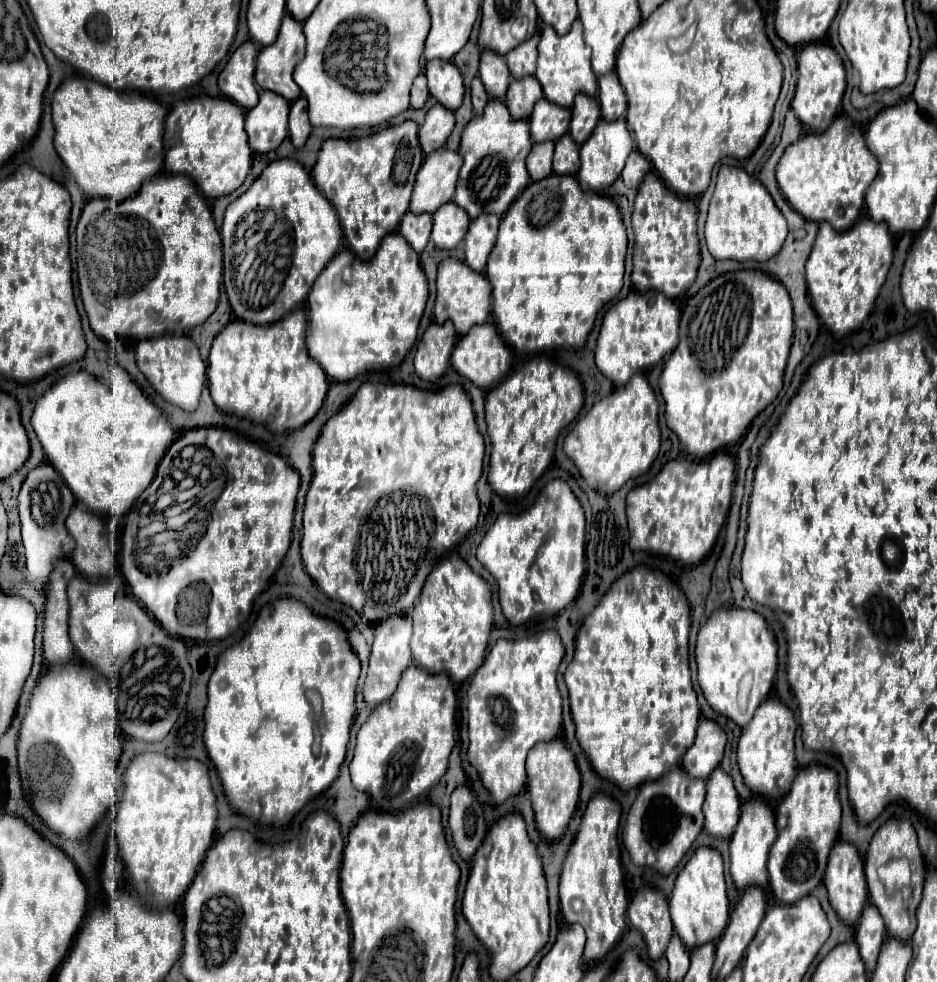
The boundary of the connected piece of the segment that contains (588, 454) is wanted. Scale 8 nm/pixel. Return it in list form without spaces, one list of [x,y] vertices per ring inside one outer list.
[[[645,373],[633,375],[625,387],[617,387],[611,395],[597,401],[591,411],[577,421],[563,443],[565,455],[577,465],[587,485],[607,495],[621,489],[625,481],[647,473],[659,447],[659,403]]]

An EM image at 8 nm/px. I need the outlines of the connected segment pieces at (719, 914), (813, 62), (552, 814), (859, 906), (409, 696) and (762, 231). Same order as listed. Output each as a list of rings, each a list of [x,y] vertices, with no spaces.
[[[699,847],[693,851],[693,855],[675,879],[675,887],[669,901],[669,913],[673,921],[673,931],[689,949],[707,941],[717,941],[721,937],[729,921],[729,899],[723,875],[723,859],[717,849]]]
[[[807,43],[799,55],[797,55],[797,65],[799,65],[799,79],[797,79],[797,91],[793,97],[793,111],[797,113],[799,121],[813,129],[815,133],[825,131],[829,123],[833,121],[837,107],[843,99],[845,91],[845,67],[835,53],[831,45],[825,43]]]
[[[555,739],[549,743],[537,743],[537,747],[529,751],[527,763],[529,763],[527,789],[531,795],[537,827],[547,839],[559,839],[563,831],[567,829],[567,823],[571,815],[575,813],[575,807],[579,801],[581,779],[579,779],[575,757],[563,739]]]
[[[837,841],[833,845],[833,855],[829,853],[823,883],[829,891],[829,901],[833,909],[843,921],[855,927],[869,897],[863,859],[851,843]]]
[[[409,665],[401,675],[397,691],[391,699],[377,705],[369,719],[357,733],[357,747],[351,769],[351,781],[355,789],[371,795],[371,807],[377,811],[401,811],[415,799],[429,793],[429,789],[445,775],[449,753],[455,745],[455,707],[457,697],[449,675],[431,675],[417,665]]]
[[[723,165],[719,169],[717,187],[705,221],[705,239],[709,253],[715,259],[767,261],[781,249],[785,237],[787,237],[787,221],[779,211],[779,207],[775,205],[769,191],[759,183],[759,179],[749,177],[739,167]]]

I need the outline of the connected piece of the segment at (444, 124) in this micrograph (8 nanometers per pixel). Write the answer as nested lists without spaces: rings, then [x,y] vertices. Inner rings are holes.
[[[437,103],[427,111],[425,121],[419,129],[419,141],[421,141],[425,155],[429,155],[445,145],[453,125],[455,125],[455,115],[447,107],[441,107]]]

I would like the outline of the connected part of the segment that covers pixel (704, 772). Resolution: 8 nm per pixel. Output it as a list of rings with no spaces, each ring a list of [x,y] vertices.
[[[703,717],[697,729],[697,739],[685,751],[681,765],[689,771],[689,775],[707,779],[709,773],[721,763],[725,745],[727,745],[727,735],[721,729],[721,725],[713,719]]]

